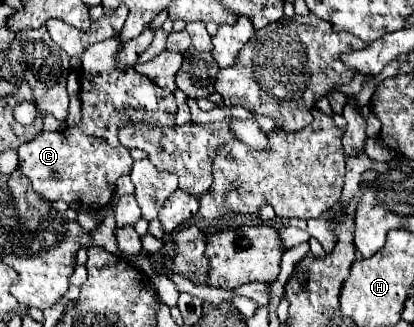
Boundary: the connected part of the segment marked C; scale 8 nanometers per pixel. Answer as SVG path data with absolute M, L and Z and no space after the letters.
M114 37L106 41L98 41L86 49L82 55L82 77L80 79L80 99L82 99L82 121L76 127L62 127L56 133L40 133L34 141L18 147L20 157L20 169L22 173L32 181L34 191L50 201L66 201L66 203L84 203L88 209L98 209L110 205L116 193L116 179L124 173L130 173L132 169L132 157L126 147L118 141L118 127L122 127L124 121L134 123L148 123L148 125L164 125L174 127L176 125L176 101L170 99L170 91L154 85L148 77L142 77L134 69L118 71L114 67L116 63L116 51L122 43L118 43Z

